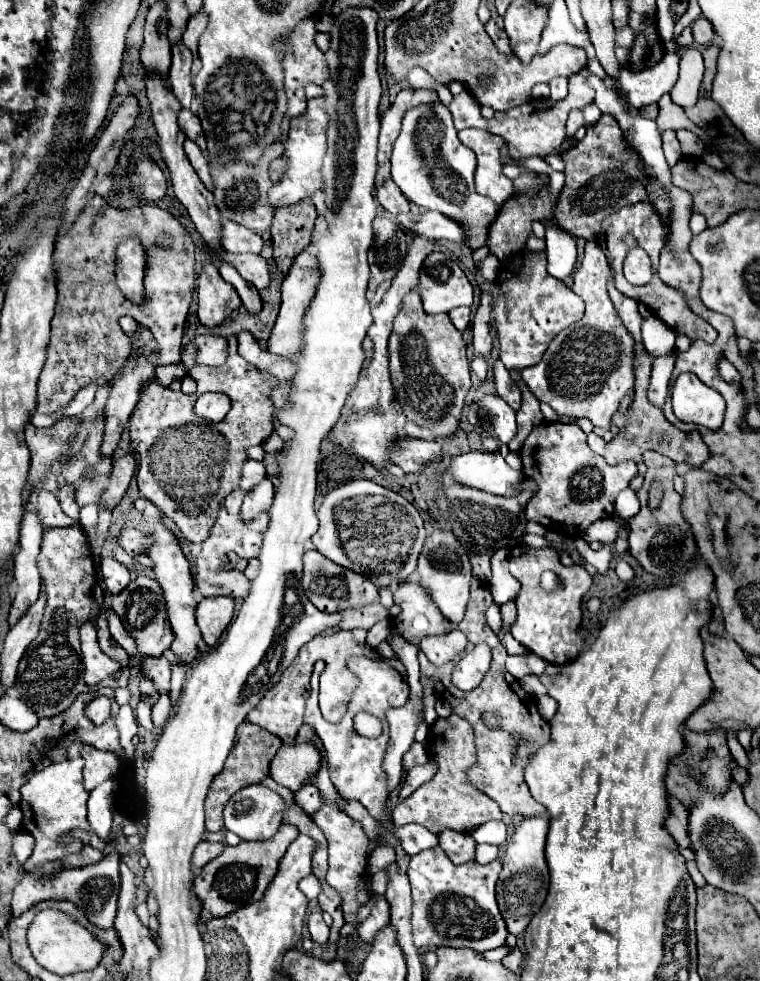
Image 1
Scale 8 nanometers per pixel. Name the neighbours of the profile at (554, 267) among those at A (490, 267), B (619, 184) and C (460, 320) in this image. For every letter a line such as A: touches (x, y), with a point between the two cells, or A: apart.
A: apart
B: touches (563, 229)
C: apart

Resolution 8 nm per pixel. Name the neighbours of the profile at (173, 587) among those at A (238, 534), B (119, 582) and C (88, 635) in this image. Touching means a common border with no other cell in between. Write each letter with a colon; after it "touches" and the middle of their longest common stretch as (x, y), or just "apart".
A: touches (192, 575)
B: apart
C: apart

